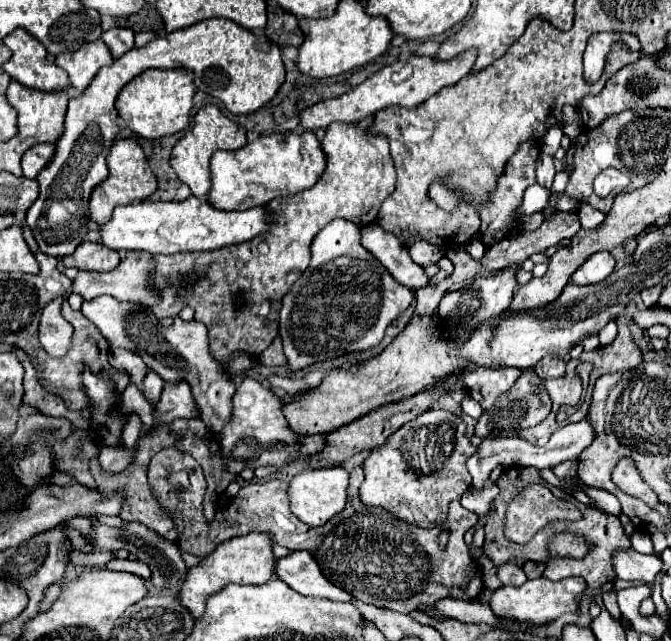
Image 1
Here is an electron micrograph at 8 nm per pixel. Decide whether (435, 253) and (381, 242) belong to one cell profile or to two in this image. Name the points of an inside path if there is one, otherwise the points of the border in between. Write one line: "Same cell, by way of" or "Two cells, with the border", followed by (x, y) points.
Two cells, with the border (407, 244), (407, 248), (409, 250), (411, 259), (413, 259), (415, 263), (418, 263), (419, 265), (424, 267)

